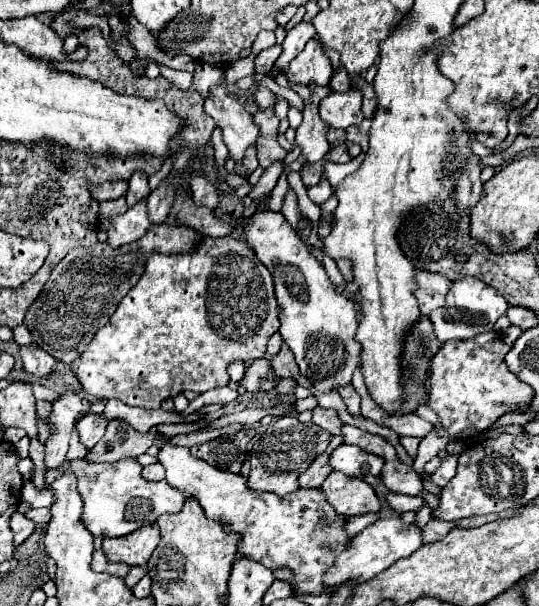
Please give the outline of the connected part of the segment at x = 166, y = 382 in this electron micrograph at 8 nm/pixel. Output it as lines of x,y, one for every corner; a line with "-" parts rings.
205,237
203,243
191,255
155,255
147,261
145,273
141,275
137,285
131,287
131,291
119,303
117,311
111,315
111,321
95,333
95,337
91,339
87,349
83,351
83,355
79,359
79,365
75,367
75,373
77,373
83,389
95,399
119,399
127,405
137,405
137,407
145,407
145,409
159,409
165,399
175,397
175,395
179,395
187,389
195,391
195,393
205,393
209,389
229,385
231,379
229,379
227,367
233,361
243,361
245,363
245,361
255,361
259,357
265,357
267,341
277,329
279,329
277,299
275,299
273,277
271,277
269,269
255,257
255,253
251,251
251,247
247,247
247,243
243,243
239,239
233,239
233,237
217,237
217,239

